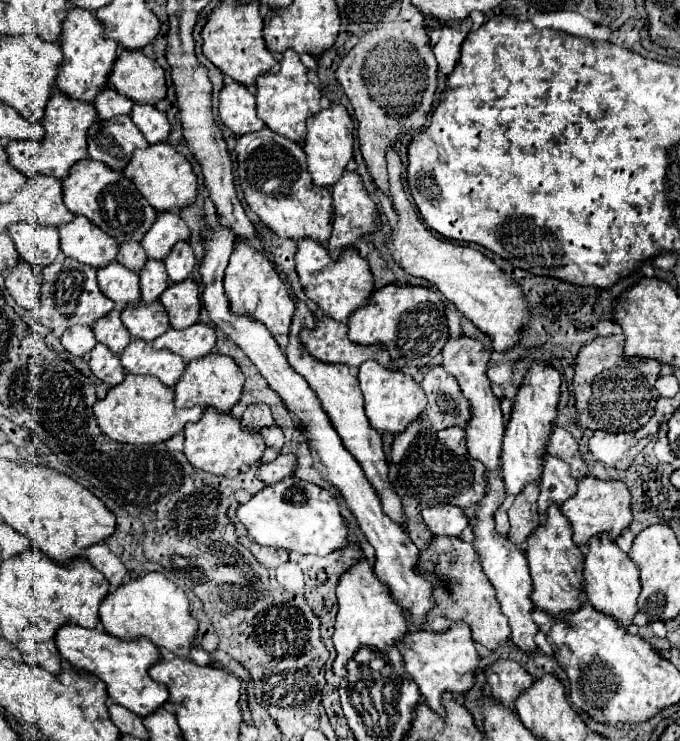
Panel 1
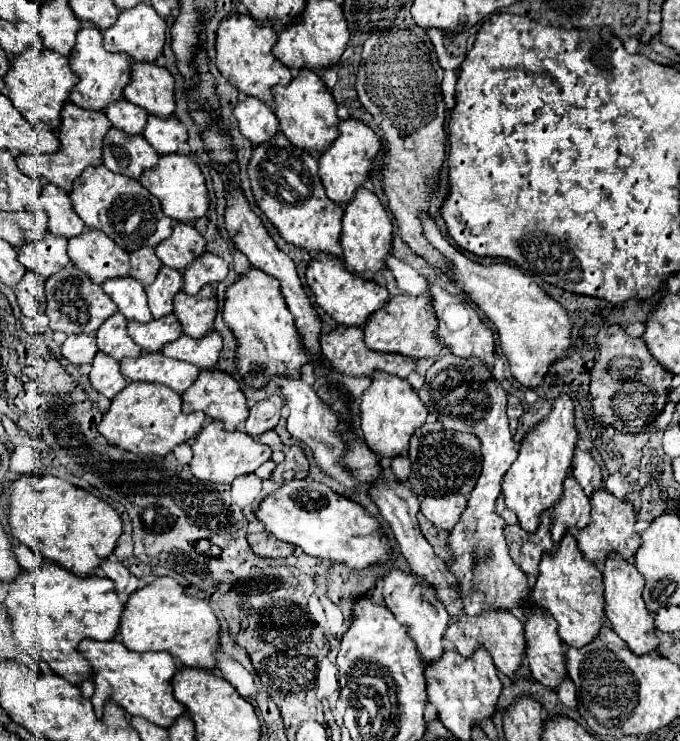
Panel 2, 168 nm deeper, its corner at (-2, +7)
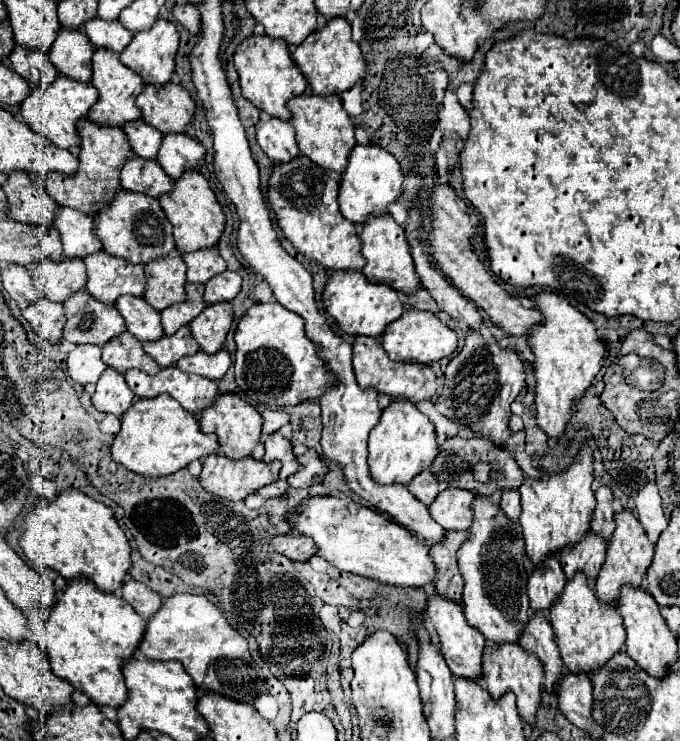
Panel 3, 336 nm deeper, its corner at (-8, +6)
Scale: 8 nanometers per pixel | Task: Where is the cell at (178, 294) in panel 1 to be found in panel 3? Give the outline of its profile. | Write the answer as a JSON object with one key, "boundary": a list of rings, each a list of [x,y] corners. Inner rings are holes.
{"boundary":[[[216,302],[208,304],[192,322],[190,330],[200,344],[200,350],[214,354],[222,348],[226,334],[232,324],[232,304],[230,302]]]}

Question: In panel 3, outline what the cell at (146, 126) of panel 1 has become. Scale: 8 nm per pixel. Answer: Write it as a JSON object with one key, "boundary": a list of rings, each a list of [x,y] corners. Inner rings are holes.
{"boundary":[[[166,134],[160,144],[158,162],[170,178],[178,178],[184,170],[194,168],[204,158],[204,146],[186,134]]]}

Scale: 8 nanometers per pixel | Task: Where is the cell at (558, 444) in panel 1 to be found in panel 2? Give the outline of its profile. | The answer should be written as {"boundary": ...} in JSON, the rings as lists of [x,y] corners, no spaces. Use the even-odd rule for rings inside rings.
{"boundary":[[[578,449],[576,457],[574,457],[574,477],[586,497],[592,497],[592,493],[602,489],[602,485],[604,485],[598,463],[594,463],[592,455],[584,453],[582,449]]]}

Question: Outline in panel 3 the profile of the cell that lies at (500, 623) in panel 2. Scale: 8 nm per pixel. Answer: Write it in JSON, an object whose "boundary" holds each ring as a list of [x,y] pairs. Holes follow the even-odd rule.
{"boundary":[[[504,642],[504,646],[488,646],[486,644],[482,670],[484,670],[484,674],[480,676],[480,684],[484,688],[488,688],[488,692],[494,698],[502,696],[506,690],[512,690],[516,694],[520,716],[528,724],[532,724],[536,708],[540,704],[540,688],[542,688],[542,666],[540,666],[540,660],[536,658],[536,654],[526,652],[518,644],[508,644],[508,642]]]}

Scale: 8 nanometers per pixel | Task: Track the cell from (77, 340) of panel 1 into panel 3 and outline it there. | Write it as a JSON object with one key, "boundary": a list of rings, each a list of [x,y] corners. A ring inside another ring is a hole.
{"boundary":[[[80,344],[68,354],[68,374],[80,384],[98,382],[100,374],[106,370],[106,364],[100,358],[100,346]]]}

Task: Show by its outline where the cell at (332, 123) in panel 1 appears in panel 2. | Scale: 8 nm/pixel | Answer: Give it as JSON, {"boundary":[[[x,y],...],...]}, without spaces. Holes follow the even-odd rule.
{"boundary":[[[356,119],[342,121],[340,137],[318,159],[320,177],[322,177],[326,195],[338,205],[348,205],[350,199],[354,199],[356,189],[362,187],[362,183],[370,177],[370,173],[380,169],[382,155],[384,155],[384,149],[382,149],[380,137],[370,127],[366,127],[362,121],[356,121]]]}

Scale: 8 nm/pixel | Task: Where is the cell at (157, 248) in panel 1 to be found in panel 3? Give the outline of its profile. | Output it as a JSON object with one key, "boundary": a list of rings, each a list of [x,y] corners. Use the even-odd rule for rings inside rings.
{"boundary":[[[216,248],[208,250],[196,250],[194,254],[182,254],[182,260],[186,264],[186,278],[192,284],[204,284],[212,276],[226,270],[226,262],[218,254]]]}

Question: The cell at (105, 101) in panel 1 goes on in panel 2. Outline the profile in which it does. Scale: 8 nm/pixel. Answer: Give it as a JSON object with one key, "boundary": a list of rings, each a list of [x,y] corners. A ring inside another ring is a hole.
{"boundary":[[[126,99],[110,105],[106,109],[106,117],[116,129],[126,131],[128,135],[142,135],[146,127],[146,113],[142,113],[136,105],[130,105]]]}

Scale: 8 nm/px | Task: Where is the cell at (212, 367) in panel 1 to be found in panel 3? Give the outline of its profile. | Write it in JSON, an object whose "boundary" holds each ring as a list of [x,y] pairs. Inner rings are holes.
{"boundary":[[[234,392],[218,394],[216,402],[212,402],[212,406],[208,406],[208,410],[204,410],[204,414],[200,414],[198,422],[200,422],[200,430],[214,432],[218,436],[222,452],[234,460],[250,456],[254,444],[260,440],[260,434],[262,434],[262,416],[258,414],[258,410],[254,406],[244,402]]]}

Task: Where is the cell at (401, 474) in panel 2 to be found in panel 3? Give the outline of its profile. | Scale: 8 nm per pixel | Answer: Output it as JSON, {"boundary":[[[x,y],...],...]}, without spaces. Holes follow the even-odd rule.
{"boundary":[[[430,470],[420,472],[412,482],[408,482],[406,488],[424,504],[432,504],[432,500],[440,494],[440,482]]]}

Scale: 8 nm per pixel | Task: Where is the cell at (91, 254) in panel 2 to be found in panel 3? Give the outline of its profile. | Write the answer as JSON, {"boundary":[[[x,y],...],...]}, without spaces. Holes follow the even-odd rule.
{"boundary":[[[106,250],[84,256],[84,264],[88,276],[86,290],[100,302],[114,304],[122,294],[142,296],[146,284],[144,266],[110,256]]]}

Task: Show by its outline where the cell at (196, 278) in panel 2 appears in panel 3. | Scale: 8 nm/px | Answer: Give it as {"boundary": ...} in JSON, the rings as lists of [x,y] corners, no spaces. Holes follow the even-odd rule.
{"boundary":[[[226,270],[224,274],[218,274],[212,278],[212,282],[204,284],[204,302],[220,302],[220,300],[232,300],[240,292],[242,278],[236,272]]]}

